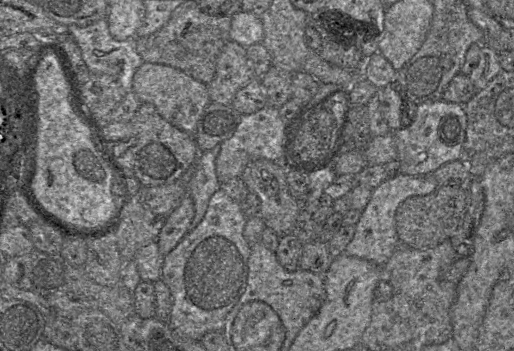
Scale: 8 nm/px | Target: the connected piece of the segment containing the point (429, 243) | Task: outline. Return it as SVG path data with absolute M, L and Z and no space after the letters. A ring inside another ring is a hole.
M439 186L433 193L404 200L395 213L395 226L400 246L428 249L449 240L459 227L467 205L467 188Z

